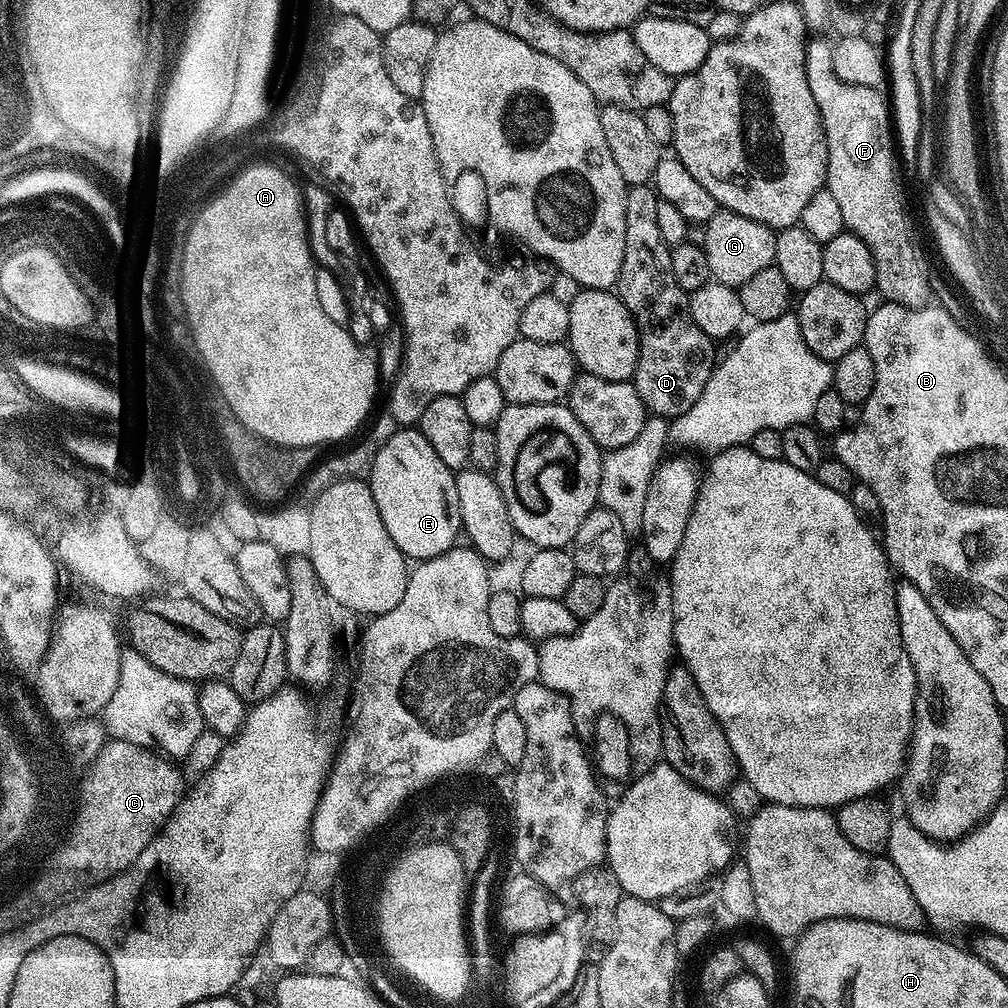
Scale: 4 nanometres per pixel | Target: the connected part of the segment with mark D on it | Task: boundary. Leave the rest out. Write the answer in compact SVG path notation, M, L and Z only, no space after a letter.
M651 183L631 185L626 194L626 254L622 258L622 270L615 287L620 301L634 318L640 339L638 362L631 382L647 411L653 416L665 418L686 414L686 410L690 410L690 406L702 398L702 390L706 390L706 382L710 382L712 370L718 363L717 345L700 329L690 314L689 293L684 292L678 282L674 282L674 270L670 270L671 257L671 247L658 231L658 197L655 187Z

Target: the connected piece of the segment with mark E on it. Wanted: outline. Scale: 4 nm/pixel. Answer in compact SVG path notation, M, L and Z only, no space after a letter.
M401 427L378 450L366 482L372 487L374 502L378 502L386 534L394 538L398 550L409 561L441 556L457 543L456 535L459 537L462 529L456 472L434 454L434 446L415 427Z

